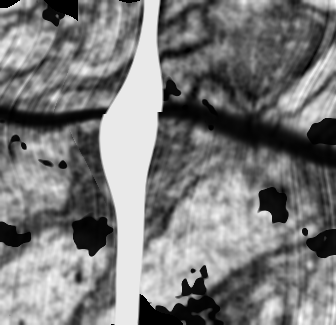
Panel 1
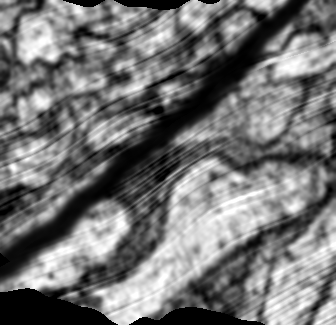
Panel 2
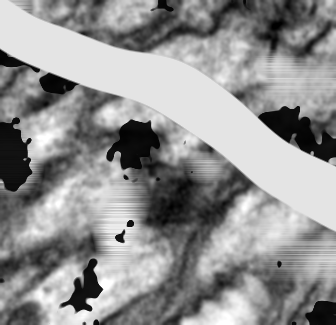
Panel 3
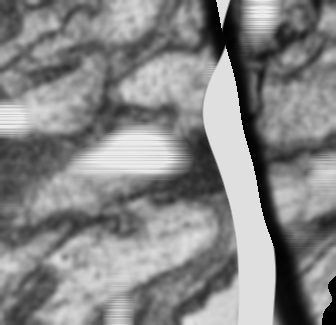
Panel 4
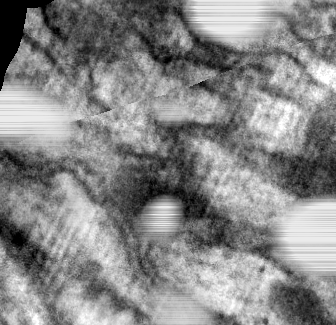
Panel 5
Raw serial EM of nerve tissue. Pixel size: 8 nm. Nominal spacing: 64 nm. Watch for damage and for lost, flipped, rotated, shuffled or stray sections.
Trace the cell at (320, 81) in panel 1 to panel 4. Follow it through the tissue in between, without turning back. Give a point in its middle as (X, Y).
(335, 9)

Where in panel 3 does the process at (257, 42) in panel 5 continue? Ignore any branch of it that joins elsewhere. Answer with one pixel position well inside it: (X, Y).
(132, 3)

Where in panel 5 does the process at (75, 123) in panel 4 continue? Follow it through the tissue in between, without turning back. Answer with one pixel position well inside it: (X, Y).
(272, 121)

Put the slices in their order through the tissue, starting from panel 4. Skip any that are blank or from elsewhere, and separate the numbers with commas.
4, 3, 5, 2, 1

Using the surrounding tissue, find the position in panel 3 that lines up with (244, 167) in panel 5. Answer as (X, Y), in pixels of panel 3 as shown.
(69, 174)

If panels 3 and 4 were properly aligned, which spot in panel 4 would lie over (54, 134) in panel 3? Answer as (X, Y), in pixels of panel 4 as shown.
(54, 109)

